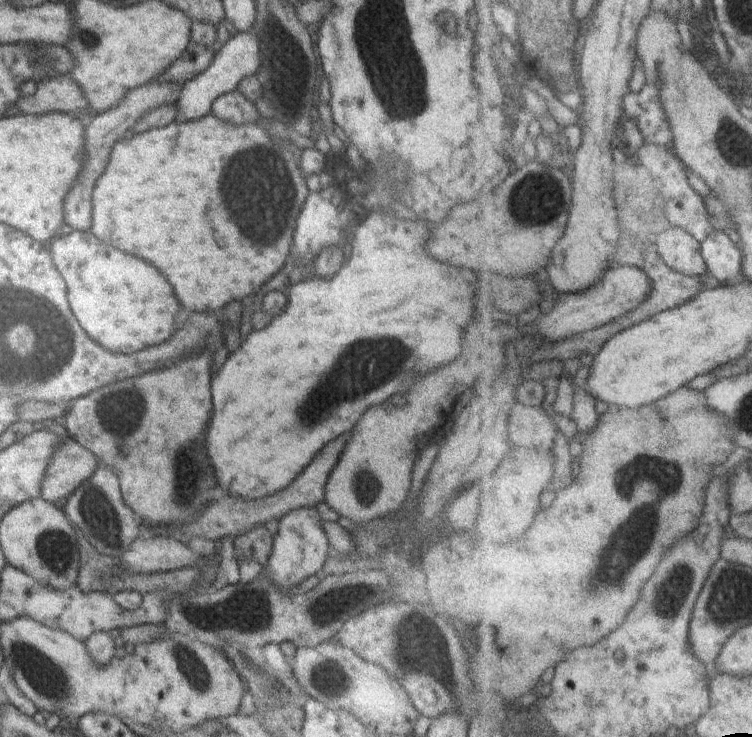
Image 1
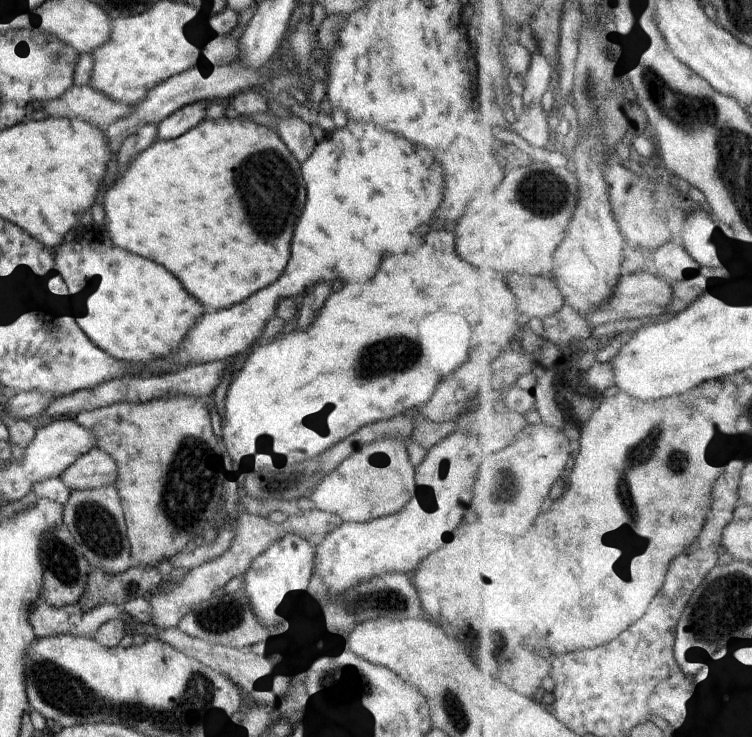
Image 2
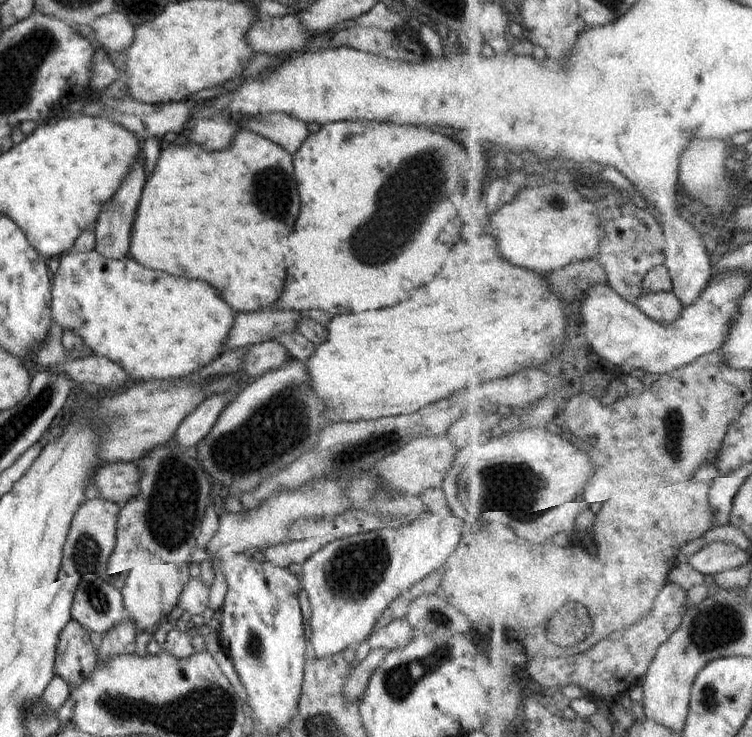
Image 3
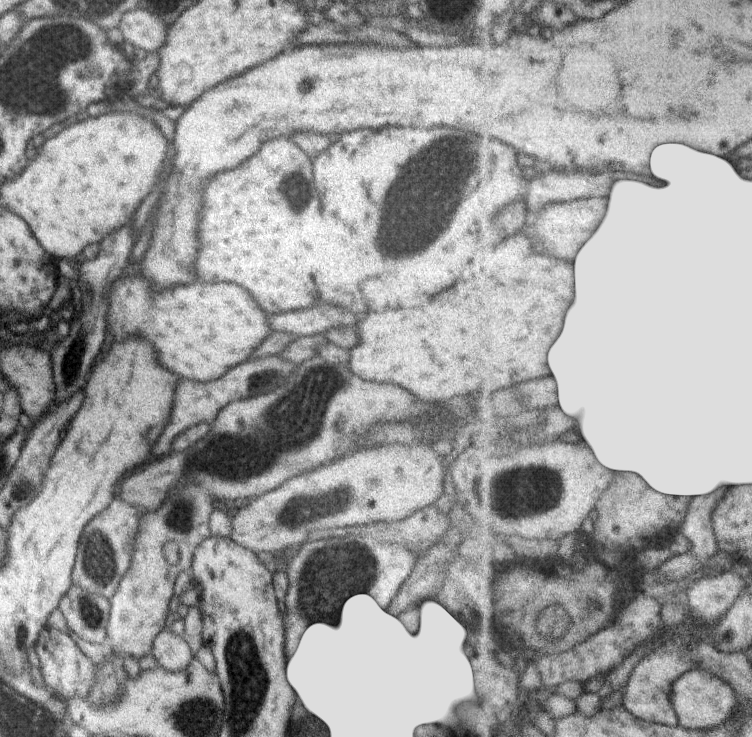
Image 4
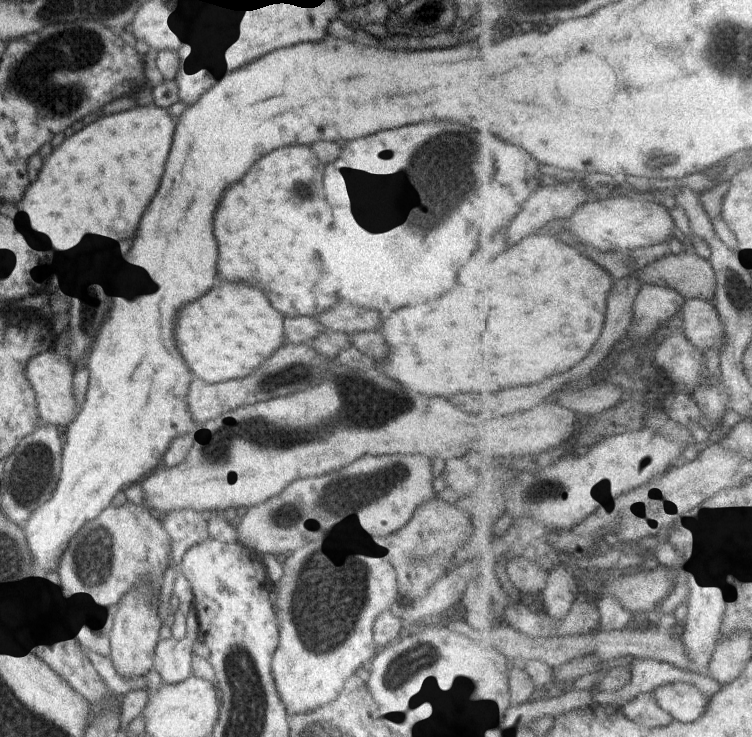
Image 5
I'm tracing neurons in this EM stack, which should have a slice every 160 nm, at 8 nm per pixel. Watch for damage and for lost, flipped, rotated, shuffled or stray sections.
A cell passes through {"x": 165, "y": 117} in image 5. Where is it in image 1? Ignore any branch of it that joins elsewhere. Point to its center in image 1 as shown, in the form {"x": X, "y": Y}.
{"x": 23, "y": 166}

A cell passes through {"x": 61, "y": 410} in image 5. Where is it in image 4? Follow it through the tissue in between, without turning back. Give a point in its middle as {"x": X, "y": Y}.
{"x": 30, "y": 369}

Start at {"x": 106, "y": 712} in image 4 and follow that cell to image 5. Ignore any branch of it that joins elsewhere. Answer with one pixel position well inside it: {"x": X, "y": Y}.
{"x": 184, "y": 713}

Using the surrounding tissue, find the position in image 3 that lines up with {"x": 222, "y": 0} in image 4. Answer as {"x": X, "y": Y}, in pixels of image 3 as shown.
{"x": 210, "y": 2}

